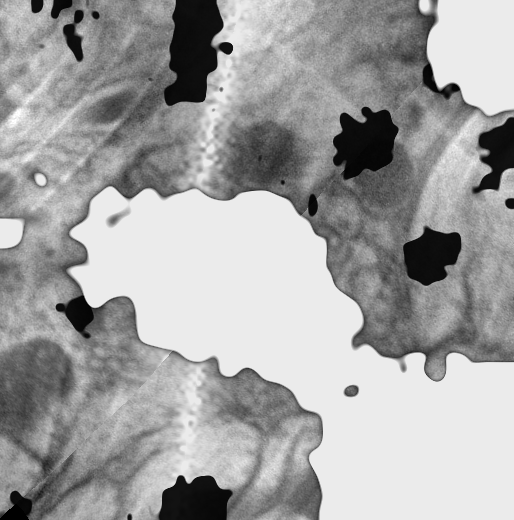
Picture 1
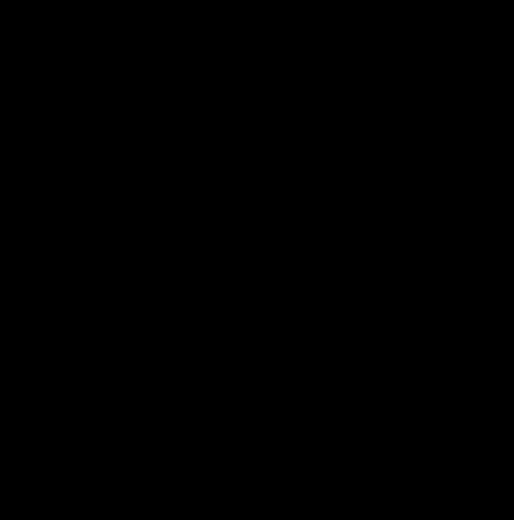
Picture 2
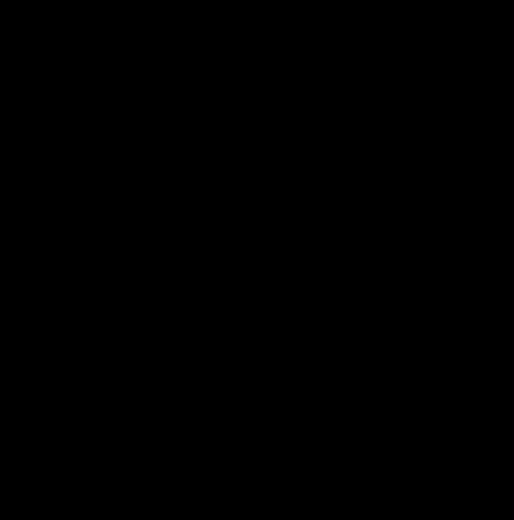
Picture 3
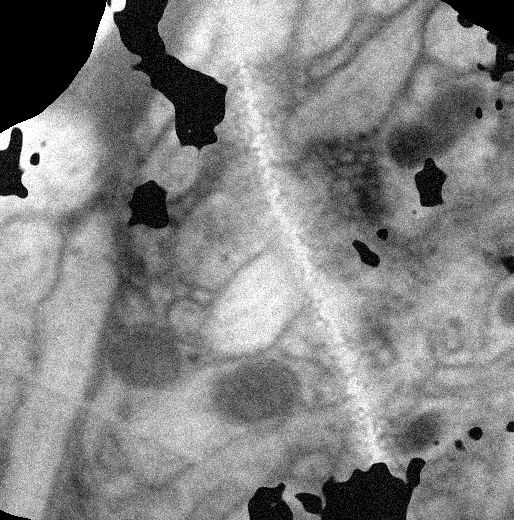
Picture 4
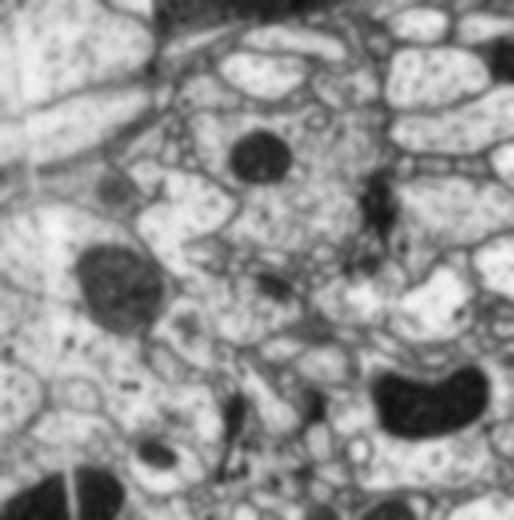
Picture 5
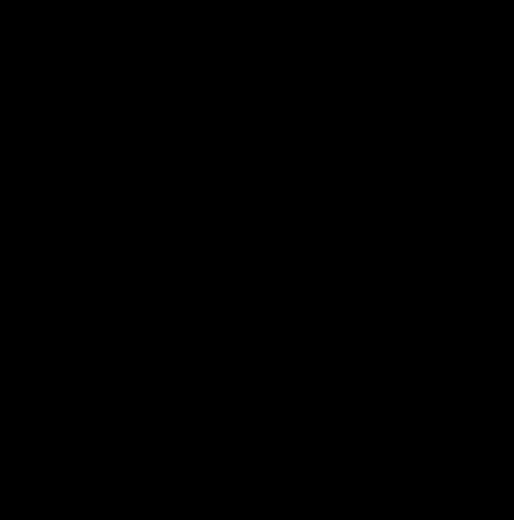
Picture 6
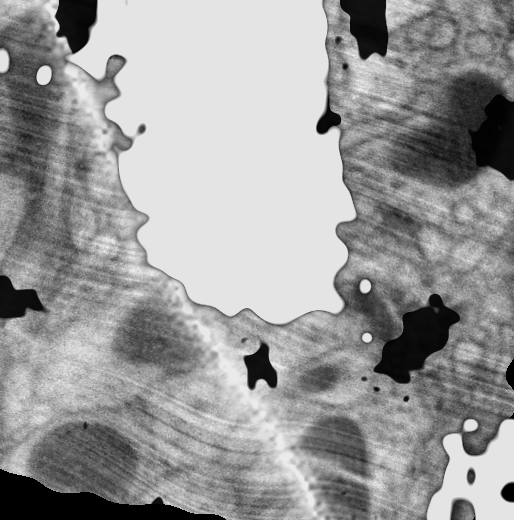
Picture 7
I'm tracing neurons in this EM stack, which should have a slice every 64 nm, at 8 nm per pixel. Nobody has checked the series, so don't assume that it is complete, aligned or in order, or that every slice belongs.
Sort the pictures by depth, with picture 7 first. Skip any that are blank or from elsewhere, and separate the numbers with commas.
7, 5, 4, 1

